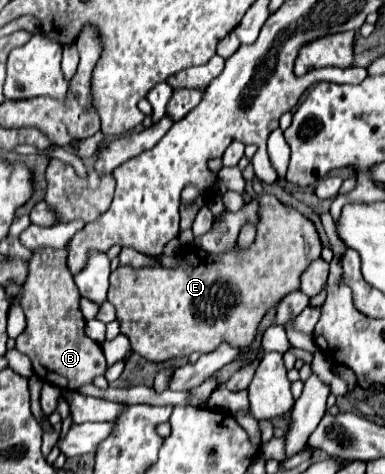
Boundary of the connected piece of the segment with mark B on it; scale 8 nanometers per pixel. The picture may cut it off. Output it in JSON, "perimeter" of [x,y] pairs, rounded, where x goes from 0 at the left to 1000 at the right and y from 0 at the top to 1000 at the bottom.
{"perimeter":[[[171,523],[88,527],[73,553],[73,586],[52,646],[68,662],[68,692],[42,713],[42,734],[83,759],[88,785],[140,814],[203,823],[239,810],[249,793],[270,793],[281,772],[265,730],[218,705],[223,675],[208,658],[208,620],[171,561]]]}

